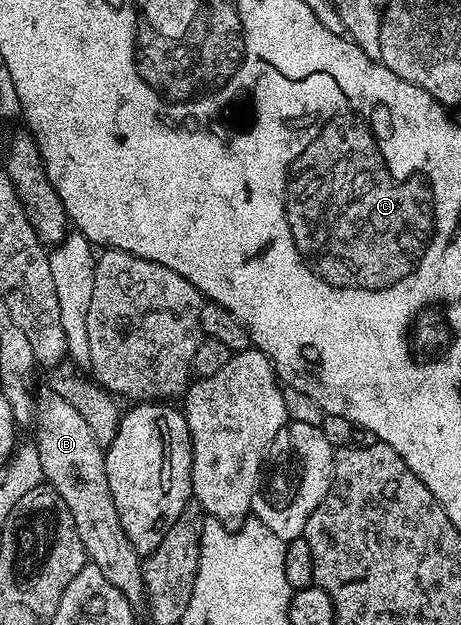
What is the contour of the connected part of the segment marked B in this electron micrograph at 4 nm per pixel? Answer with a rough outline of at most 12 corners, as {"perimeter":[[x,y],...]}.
{"perimeter":[[36,395],[45,482],[86,558],[138,609],[142,559],[124,534],[106,453],[64,397]]}

